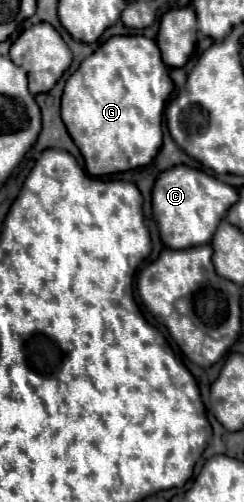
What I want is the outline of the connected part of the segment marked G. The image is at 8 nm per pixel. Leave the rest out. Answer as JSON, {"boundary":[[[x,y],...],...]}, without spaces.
{"boundary":[[[116,35],[86,57],[78,71],[70,75],[62,95],[62,121],[80,149],[86,171],[92,177],[130,171],[148,165],[162,145],[162,113],[172,93],[168,67],[160,59],[158,45],[144,35]]]}

